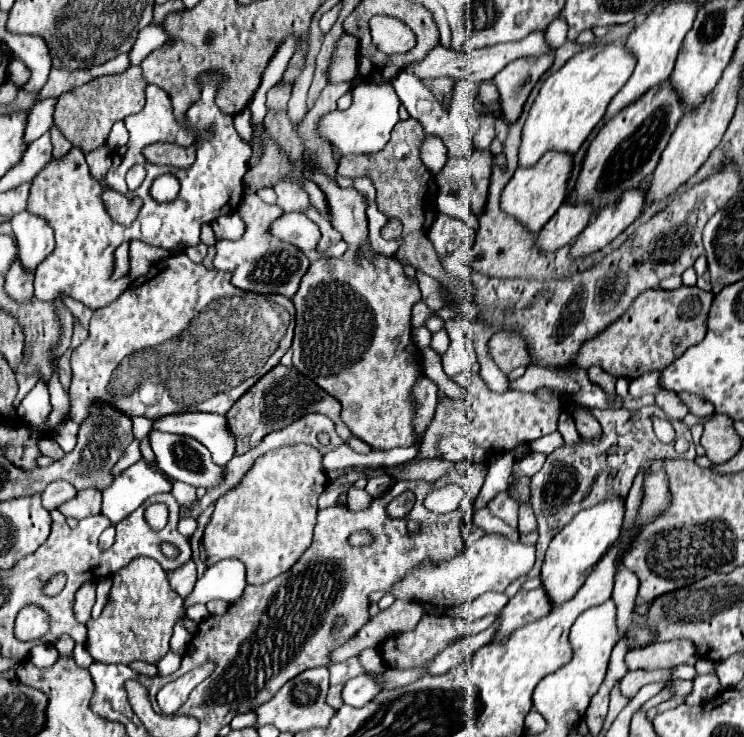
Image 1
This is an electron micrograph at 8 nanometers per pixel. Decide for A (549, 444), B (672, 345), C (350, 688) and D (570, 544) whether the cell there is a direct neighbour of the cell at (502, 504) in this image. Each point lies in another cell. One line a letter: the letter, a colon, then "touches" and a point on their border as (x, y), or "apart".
A: apart
B: apart
C: apart
D: apart

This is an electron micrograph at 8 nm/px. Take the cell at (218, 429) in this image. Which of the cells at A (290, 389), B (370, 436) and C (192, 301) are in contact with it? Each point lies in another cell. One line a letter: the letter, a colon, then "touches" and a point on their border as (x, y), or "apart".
A: touches (232, 432)
B: apart
C: touches (189, 411)

